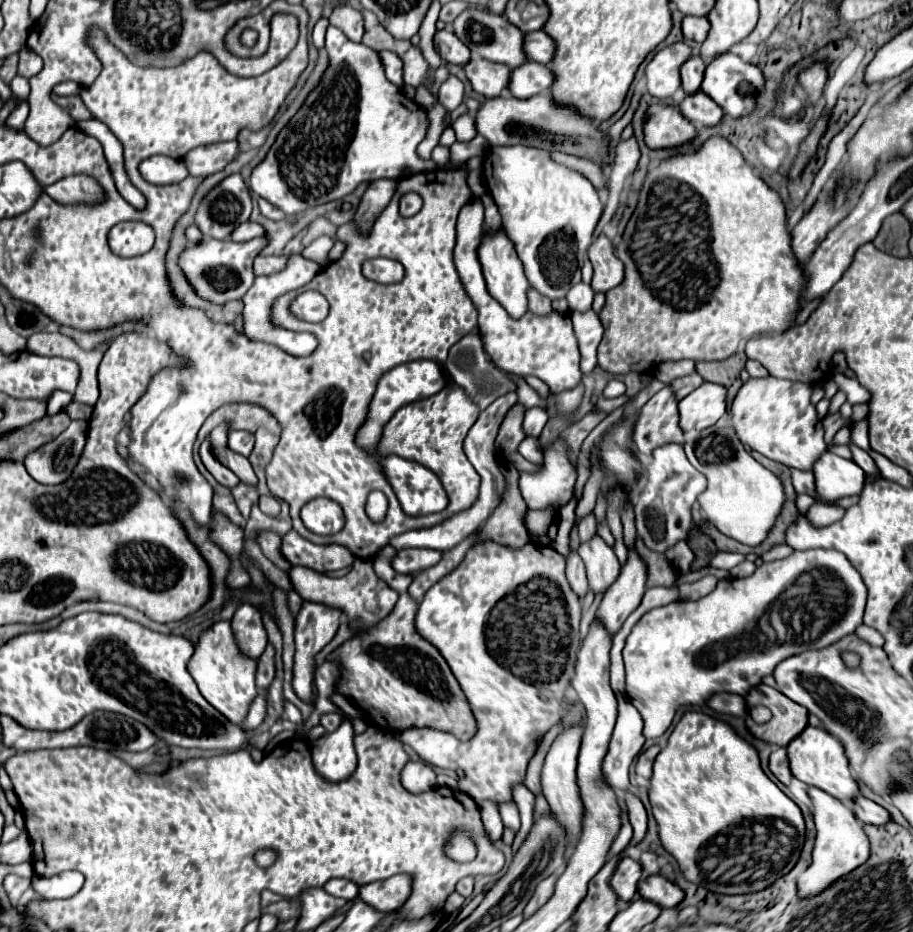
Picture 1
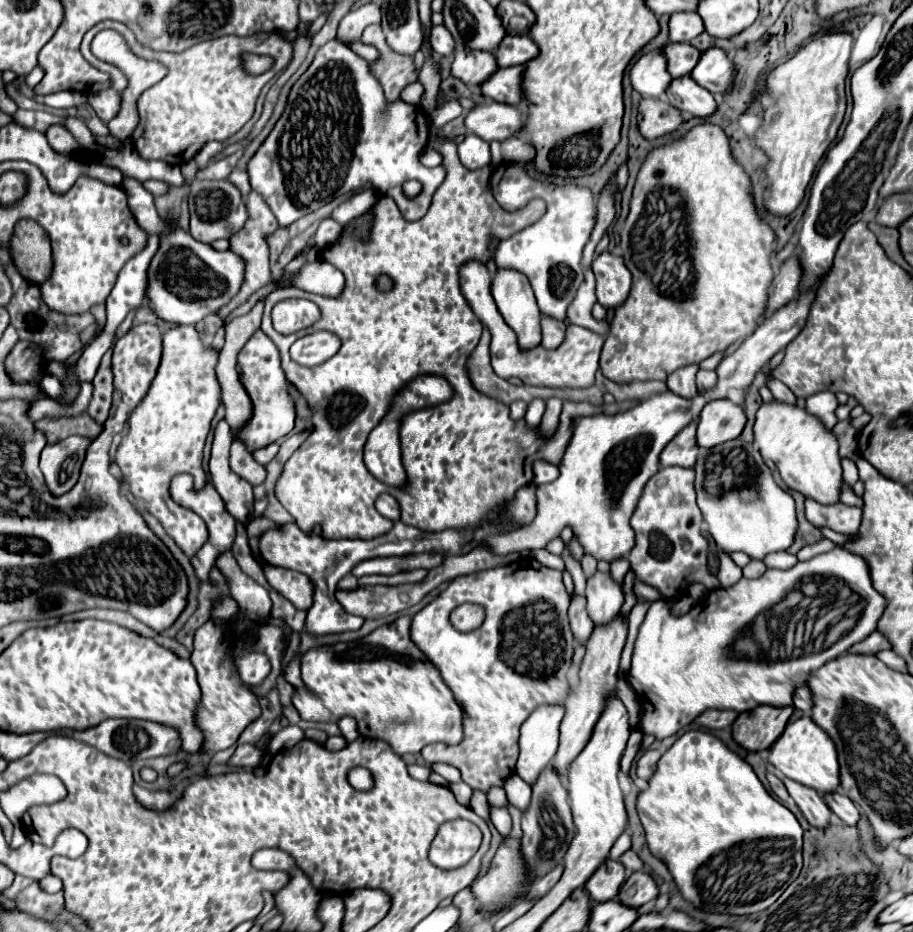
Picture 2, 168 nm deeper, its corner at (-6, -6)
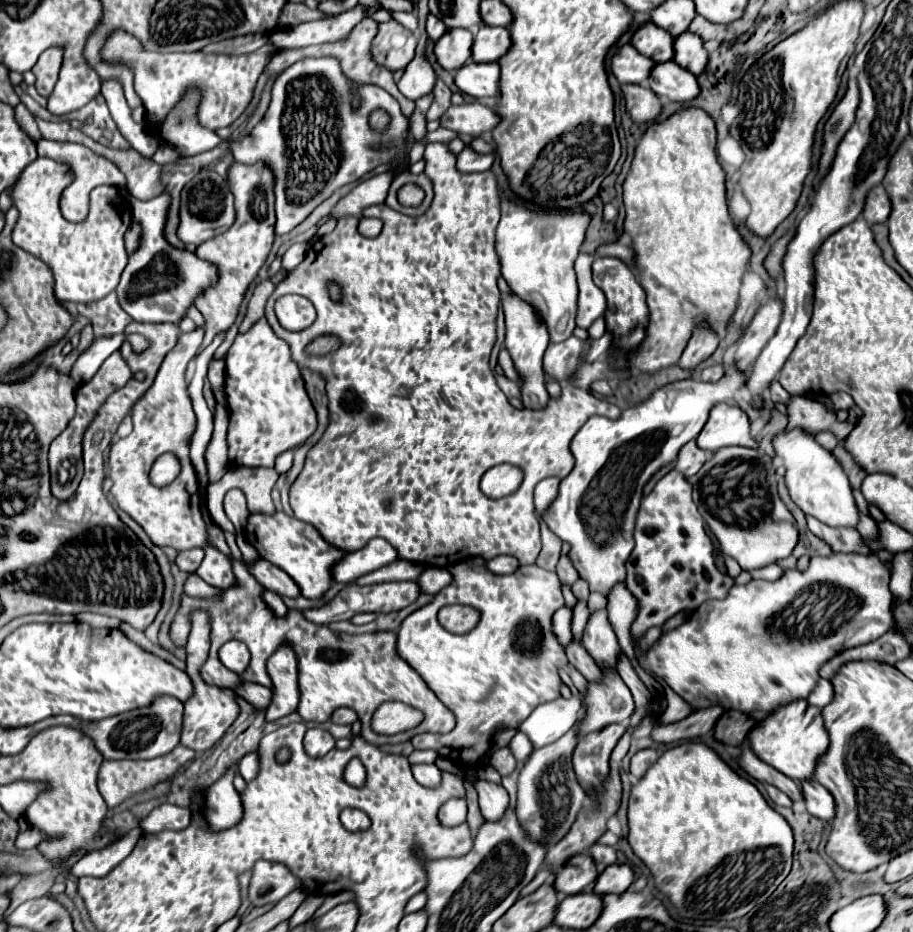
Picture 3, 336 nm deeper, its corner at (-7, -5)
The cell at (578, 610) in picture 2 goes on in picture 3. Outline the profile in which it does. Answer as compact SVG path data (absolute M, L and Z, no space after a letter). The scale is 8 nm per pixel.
M571 640L569 646L567 646L567 658L569 658L569 664L573 664L587 680L597 680L601 678L599 676L599 670L595 666L595 660L591 658L591 654L587 652L587 648L583 646L581 640Z

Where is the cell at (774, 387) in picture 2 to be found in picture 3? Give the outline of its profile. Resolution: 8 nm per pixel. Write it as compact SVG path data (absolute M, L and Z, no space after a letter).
M791 396L787 402L787 416L789 416L789 428L801 426L803 430L809 430L811 434L817 434L821 430L833 430L837 438L845 438L855 424L851 422L839 422L829 410L809 396Z

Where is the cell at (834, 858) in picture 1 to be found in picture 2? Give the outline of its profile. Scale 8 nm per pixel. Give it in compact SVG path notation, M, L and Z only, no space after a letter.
M780 775L780 779L786 785L790 797L796 801L796 805L804 813L804 817L808 819L808 823L814 825L814 827L824 829L830 823L830 809L824 803L824 799L814 789L804 787L804 785L800 785L800 783L784 777L784 775Z

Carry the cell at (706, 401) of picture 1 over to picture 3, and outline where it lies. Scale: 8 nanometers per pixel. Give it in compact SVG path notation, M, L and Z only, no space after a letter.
M717 404L713 406L709 420L697 436L697 446L703 450L719 450L723 446L751 446L758 444L751 436L749 418L739 406Z

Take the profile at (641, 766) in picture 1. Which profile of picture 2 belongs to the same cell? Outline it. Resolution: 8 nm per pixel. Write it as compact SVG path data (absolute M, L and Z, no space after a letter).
M648 749L648 751L644 751L642 755L640 755L640 759L638 759L638 767L636 767L636 773L638 773L638 777L640 779L650 779L652 777L652 773L656 771L656 763L658 763L658 759L660 759L660 751L658 749Z

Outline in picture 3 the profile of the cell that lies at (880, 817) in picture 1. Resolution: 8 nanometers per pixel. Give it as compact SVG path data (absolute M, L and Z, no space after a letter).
M817 780L803 782L803 796L805 796L807 810L813 816L817 816L825 822L831 822L835 818L835 800L829 794L829 790L825 786L821 786Z

